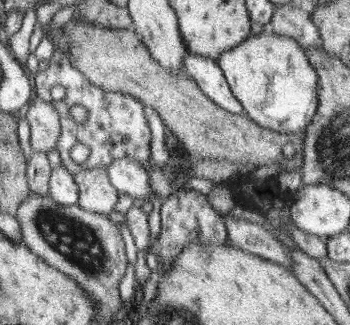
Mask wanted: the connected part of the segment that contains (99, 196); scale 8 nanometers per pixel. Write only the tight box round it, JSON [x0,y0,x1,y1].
[75,167,118,215]

